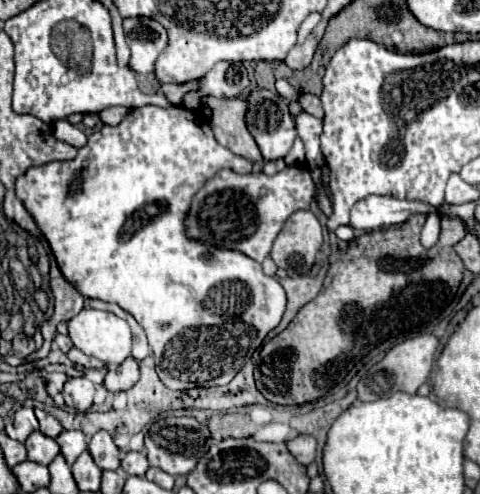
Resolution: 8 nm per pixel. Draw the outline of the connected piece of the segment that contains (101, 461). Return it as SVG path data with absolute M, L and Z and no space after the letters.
M97 431L89 441L89 453L99 469L117 469L121 463L121 451L113 443L107 431Z

